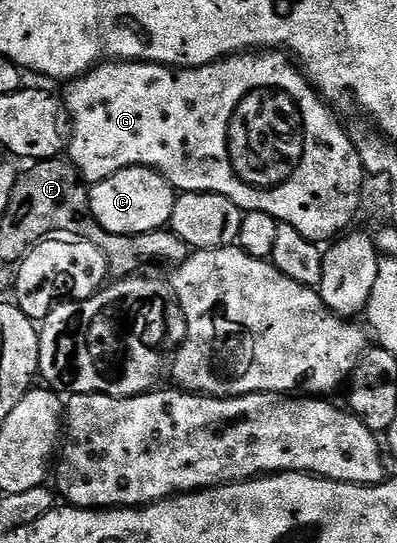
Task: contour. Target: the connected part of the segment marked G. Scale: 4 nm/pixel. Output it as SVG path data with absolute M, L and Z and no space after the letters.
M241 52L222 58L219 62L187 68L159 66L153 62L113 60L93 66L88 73L71 79L65 86L68 87L65 88L64 94L62 93L62 106L70 119L70 137L66 142L66 158L76 167L76 171L80 173L80 177L85 183L91 184L106 180L110 176L114 176L114 172L124 170L127 166L151 166L177 192L221 194L233 202L241 212L249 210L266 212L270 216L274 216L277 222L285 222L290 224L290 228L298 228L298 232L302 232L302 236L306 236L306 240L317 244L327 243L329 240L343 235L351 227L348 225L355 220L356 213L360 210L360 193L364 190L366 175L362 160L350 140L345 123L343 121L340 123L332 115L333 107L316 93L311 82L304 77L303 70L287 53Z

